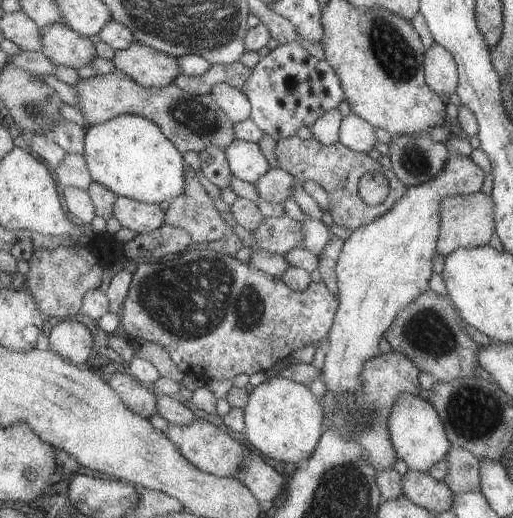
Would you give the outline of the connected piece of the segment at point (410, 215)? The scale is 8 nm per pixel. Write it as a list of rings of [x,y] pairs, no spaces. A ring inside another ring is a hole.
[[[450,153],[444,167],[434,177],[427,182],[408,186],[402,197],[386,213],[366,225],[357,227],[343,240],[335,265],[338,303],[326,335],[325,358],[320,369],[320,379],[326,392],[334,396],[343,396],[356,394],[364,387],[361,378],[364,362],[385,351],[382,348],[385,329],[392,325],[396,314],[407,303],[429,289],[427,281],[432,275],[432,256],[436,253],[439,234],[439,200],[448,196],[465,196],[480,192],[485,175],[482,169],[470,160],[470,156]]]

